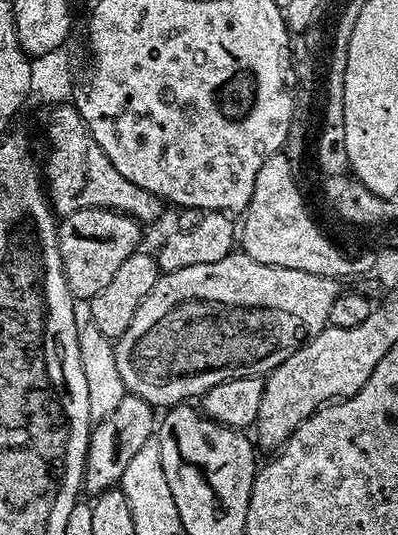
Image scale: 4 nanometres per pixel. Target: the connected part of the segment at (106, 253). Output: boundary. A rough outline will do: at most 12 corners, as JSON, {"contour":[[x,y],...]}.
{"contour":[[112,209],[59,222],[66,283],[92,300],[141,248],[141,222]]}

